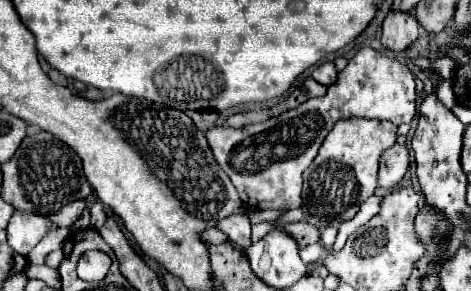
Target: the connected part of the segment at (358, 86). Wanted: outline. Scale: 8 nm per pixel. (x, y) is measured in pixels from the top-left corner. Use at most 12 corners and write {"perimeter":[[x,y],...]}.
{"perimeter":[[362,47],[324,97],[206,139],[244,207],[298,209],[334,123],[416,113],[414,75]]}

